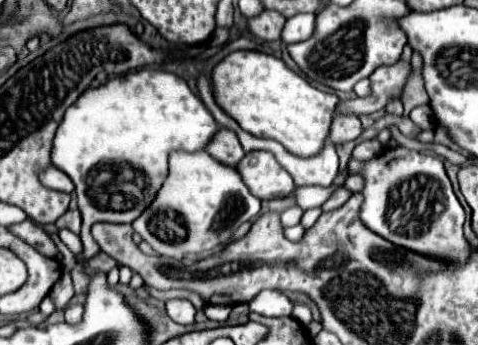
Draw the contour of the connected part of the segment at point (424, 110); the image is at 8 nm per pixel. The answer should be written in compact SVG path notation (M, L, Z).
M429 104L417 106L411 110L409 118L421 128L421 130L435 130L435 118L433 118L433 110Z

